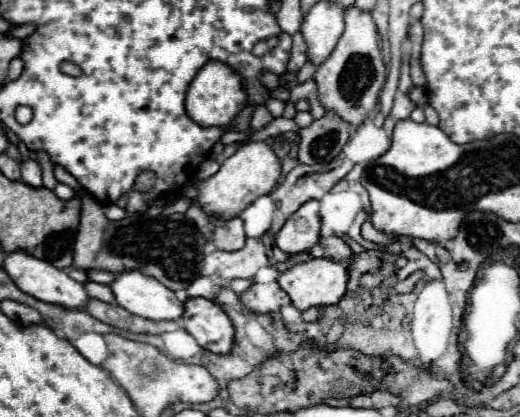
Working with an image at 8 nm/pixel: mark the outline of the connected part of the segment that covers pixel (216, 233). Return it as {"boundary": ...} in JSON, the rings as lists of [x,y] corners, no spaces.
{"boundary":[[[188,188],[184,192],[184,196],[194,200],[194,206],[186,212],[186,218],[194,220],[194,224],[198,226],[198,230],[211,240],[218,250],[236,251],[244,247],[246,236],[244,233],[244,222],[240,218],[232,218],[232,220],[222,220],[222,218],[212,218],[206,216],[200,206],[196,204],[196,190]]]}

